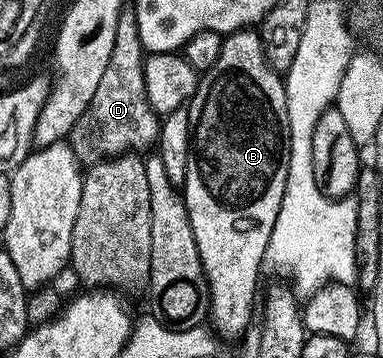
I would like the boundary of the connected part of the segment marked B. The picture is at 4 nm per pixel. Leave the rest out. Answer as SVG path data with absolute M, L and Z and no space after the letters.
M255 28L235 30L226 35L220 44L220 54L216 63L208 70L202 71L199 86L189 103L189 124L191 125L191 155L187 161L187 178L184 180L181 193L183 203L187 206L189 224L193 228L193 236L197 240L197 250L201 256L203 271L207 277L207 291L211 294L209 326L220 339L239 338L247 330L251 322L251 312L256 311L255 289L259 286L259 265L264 265L267 256L269 236L273 236L273 226L277 224L277 212L281 212L281 200L285 196L285 184L289 172L289 156L291 155L291 120L289 117L289 100L285 96L285 82L280 71L275 70L265 60L263 41L259 39L259 31Z

